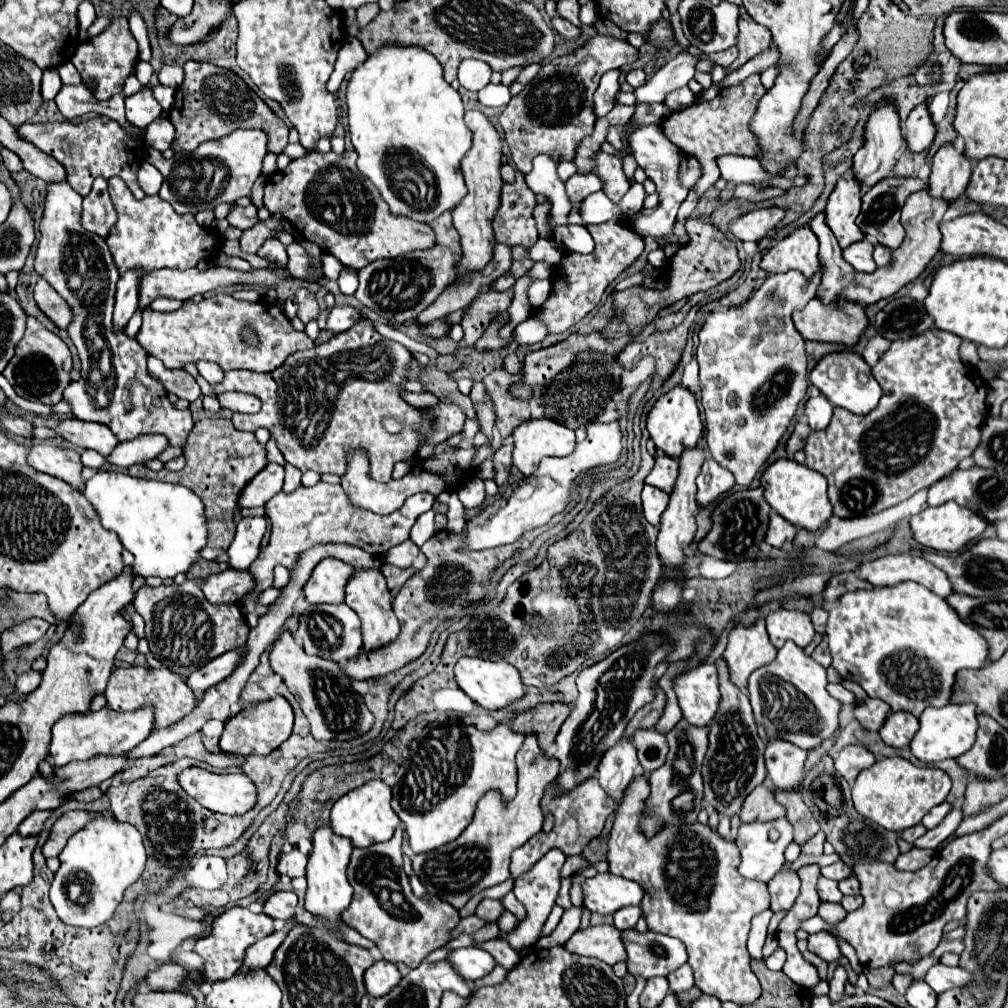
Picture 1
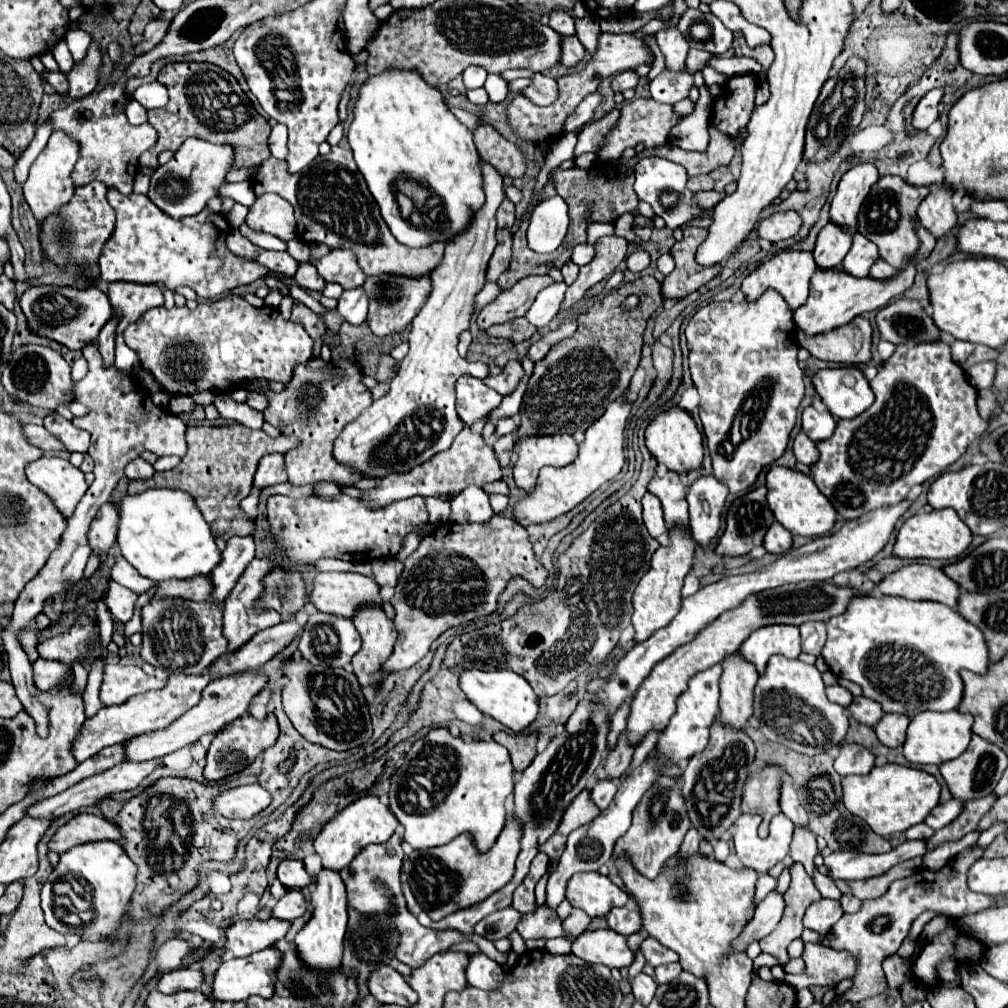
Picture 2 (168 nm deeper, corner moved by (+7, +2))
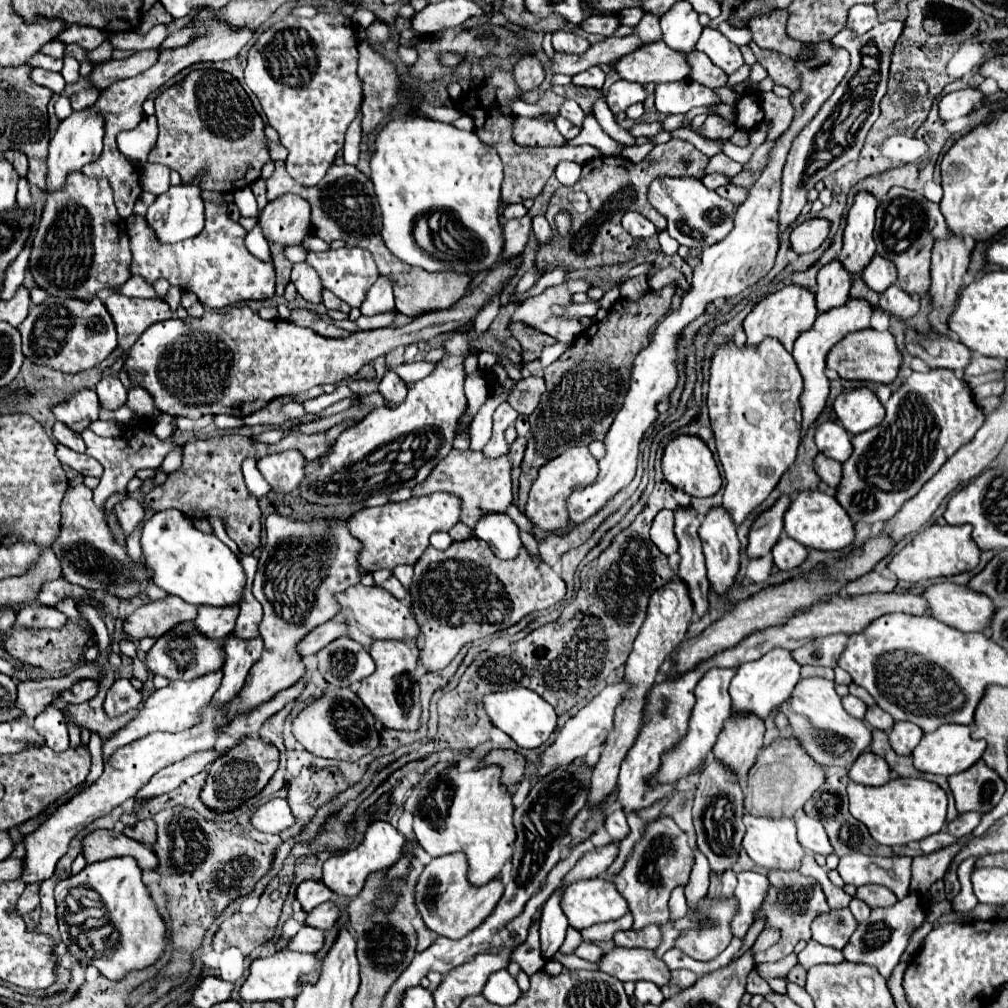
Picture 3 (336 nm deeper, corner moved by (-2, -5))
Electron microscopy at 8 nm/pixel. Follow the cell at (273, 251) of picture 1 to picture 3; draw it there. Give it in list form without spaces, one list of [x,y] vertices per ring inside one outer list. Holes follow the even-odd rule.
[[[295,263],[291,269],[291,281],[297,287],[297,293],[309,301],[309,303],[319,303],[321,301],[321,279],[317,277],[317,271],[311,269],[307,263]]]

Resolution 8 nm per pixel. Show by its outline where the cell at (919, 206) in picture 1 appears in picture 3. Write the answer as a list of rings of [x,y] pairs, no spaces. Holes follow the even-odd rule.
[[[849,299],[845,305],[841,307],[833,307],[829,311],[823,311],[817,315],[817,321],[813,323],[813,327],[809,331],[803,331],[793,347],[793,357],[799,365],[799,371],[803,375],[805,381],[805,391],[801,395],[801,407],[803,407],[803,433],[805,429],[817,419],[817,415],[821,413],[821,409],[825,407],[825,399],[829,395],[829,379],[825,375],[825,357],[829,353],[829,349],[839,343],[845,335],[853,333],[853,331],[861,331],[861,329],[869,329],[871,317],[875,315],[875,311],[879,311],[879,307],[873,307],[869,301],[865,299]]]

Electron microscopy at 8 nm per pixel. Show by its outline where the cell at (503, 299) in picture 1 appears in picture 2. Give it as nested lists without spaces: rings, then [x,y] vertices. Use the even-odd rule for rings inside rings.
[[[528,276],[516,282],[516,286],[504,290],[492,304],[478,314],[480,330],[488,330],[492,324],[504,324],[514,318],[524,318],[530,310],[536,294],[554,284],[550,276]]]

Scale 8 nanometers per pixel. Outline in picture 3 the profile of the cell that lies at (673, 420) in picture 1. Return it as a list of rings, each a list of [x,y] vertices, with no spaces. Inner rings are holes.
[[[677,435],[677,437],[673,437],[665,445],[661,467],[663,467],[665,479],[675,489],[681,489],[681,491],[685,491],[685,493],[689,493],[693,497],[715,495],[719,491],[719,487],[721,487],[721,475],[719,475],[715,459],[713,459],[713,453],[709,451],[707,443],[697,435]]]

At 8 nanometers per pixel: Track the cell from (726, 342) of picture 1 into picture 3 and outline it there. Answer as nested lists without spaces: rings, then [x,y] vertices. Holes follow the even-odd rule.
[[[765,337],[759,345],[737,343],[727,339],[715,347],[709,367],[709,393],[707,407],[711,415],[711,429],[715,435],[715,447],[725,471],[723,507],[731,509],[735,525],[739,525],[779,483],[781,475],[795,463],[797,447],[801,441],[801,397],[803,377],[797,361],[775,337]]]

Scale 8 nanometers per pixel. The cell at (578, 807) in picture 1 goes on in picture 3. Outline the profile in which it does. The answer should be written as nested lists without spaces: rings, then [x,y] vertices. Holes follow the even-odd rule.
[[[581,943],[575,951],[573,951],[577,957],[583,957],[583,959],[589,959],[589,961],[593,961],[593,963],[597,963],[599,959],[601,959],[601,955],[603,955],[603,951],[595,945],[595,943]]]

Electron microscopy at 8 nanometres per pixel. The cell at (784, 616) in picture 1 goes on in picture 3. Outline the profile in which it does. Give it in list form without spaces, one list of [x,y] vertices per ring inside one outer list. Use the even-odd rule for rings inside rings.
[[[783,647],[771,649],[757,661],[739,665],[739,669],[731,681],[731,689],[729,689],[731,699],[733,699],[733,711],[755,713],[757,717],[765,719],[769,713],[773,713],[773,709],[781,701],[787,701],[791,697],[791,691],[793,691],[795,683],[799,681],[799,677],[801,677],[801,665],[795,661],[793,651],[783,649]]]

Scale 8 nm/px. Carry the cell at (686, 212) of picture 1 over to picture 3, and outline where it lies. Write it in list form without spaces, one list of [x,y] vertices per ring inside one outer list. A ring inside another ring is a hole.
[[[713,173],[713,175],[705,175],[703,179],[703,185],[707,187],[707,189],[717,189],[717,187],[721,187],[721,185],[727,185],[729,183],[729,179],[725,179],[725,175],[721,175],[721,173]]]

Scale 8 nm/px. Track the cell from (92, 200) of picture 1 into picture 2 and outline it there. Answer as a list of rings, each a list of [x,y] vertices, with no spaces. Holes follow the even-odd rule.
[[[88,182],[84,186],[76,186],[72,200],[68,206],[60,208],[58,216],[44,218],[40,228],[40,248],[44,258],[50,264],[66,266],[68,262],[84,262],[84,266],[98,264],[98,256],[104,248],[104,242],[112,236],[114,230],[114,210],[106,198],[106,186],[102,182]]]

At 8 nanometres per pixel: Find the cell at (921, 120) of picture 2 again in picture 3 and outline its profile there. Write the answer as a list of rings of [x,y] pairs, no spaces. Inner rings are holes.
[[[963,89],[963,91],[955,91],[955,93],[947,93],[941,97],[939,101],[939,119],[943,123],[951,121],[951,119],[957,119],[957,117],[963,117],[967,115],[973,105],[977,101],[981,101],[983,95],[977,91],[977,89]]]

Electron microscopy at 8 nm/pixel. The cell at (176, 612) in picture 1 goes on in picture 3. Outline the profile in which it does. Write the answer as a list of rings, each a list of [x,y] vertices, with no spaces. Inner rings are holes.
[[[193,629],[193,635],[165,633],[165,635],[161,635],[157,639],[157,643],[147,653],[147,667],[149,667],[149,671],[155,673],[155,675],[163,675],[169,681],[175,681],[175,679],[191,681],[191,679],[203,677],[205,673],[213,673],[213,671],[221,669],[223,663],[225,663],[225,649],[223,649],[221,641],[205,637],[197,629]]]

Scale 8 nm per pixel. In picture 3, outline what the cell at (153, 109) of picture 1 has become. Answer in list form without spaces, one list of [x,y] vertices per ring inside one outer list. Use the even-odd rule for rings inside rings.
[[[145,117],[135,129],[123,131],[117,137],[117,145],[125,157],[135,161],[137,165],[143,165],[147,161],[149,151],[153,149],[157,141],[157,119]]]

